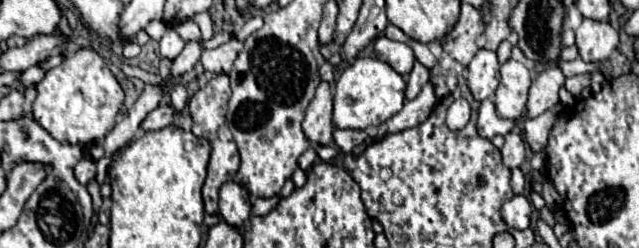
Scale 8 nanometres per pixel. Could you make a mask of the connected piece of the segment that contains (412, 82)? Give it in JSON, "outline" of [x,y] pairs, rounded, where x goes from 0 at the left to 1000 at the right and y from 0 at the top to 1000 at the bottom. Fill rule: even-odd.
{"outline":[[[648,254],[648,278],[638,310],[638,351],[635,351],[635,399],[648,399],[654,391],[654,375],[660,367],[660,351],[670,335],[673,319],[673,286],[660,262],[660,254]]]}

